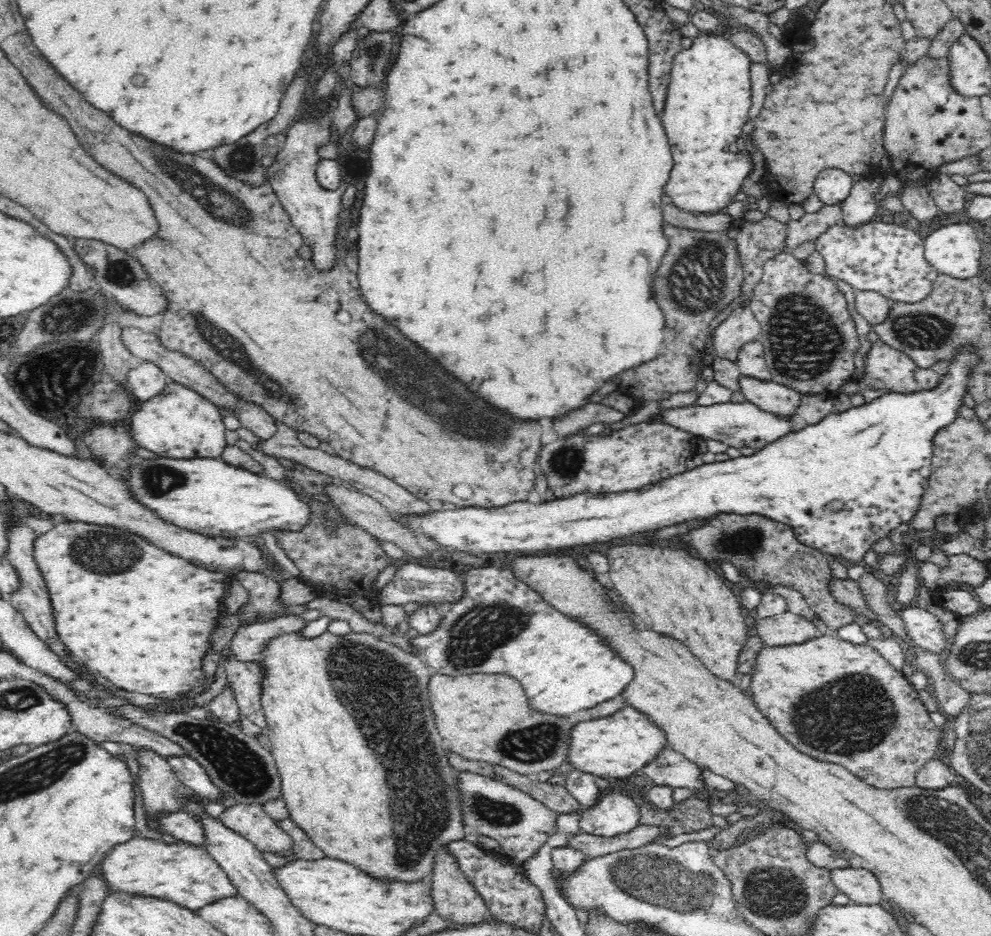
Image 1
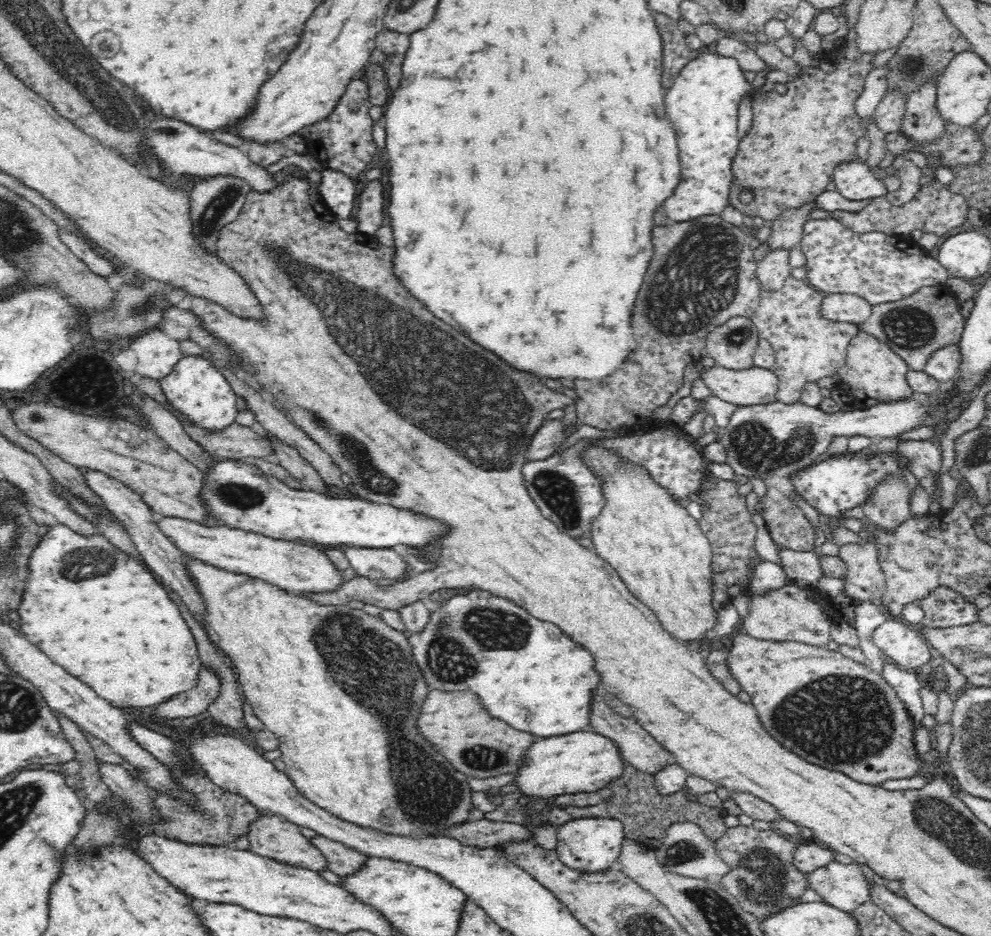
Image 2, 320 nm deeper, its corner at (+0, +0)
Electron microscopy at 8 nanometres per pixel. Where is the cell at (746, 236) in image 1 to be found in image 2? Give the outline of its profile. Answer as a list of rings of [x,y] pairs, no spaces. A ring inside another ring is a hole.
[[[815,203],[802,205],[802,208],[792,208],[782,212],[782,216],[768,225],[771,228],[771,235],[767,242],[760,243],[755,251],[756,262],[763,258],[775,248],[792,249],[798,247],[801,241],[803,224],[810,219],[810,212],[817,209]]]

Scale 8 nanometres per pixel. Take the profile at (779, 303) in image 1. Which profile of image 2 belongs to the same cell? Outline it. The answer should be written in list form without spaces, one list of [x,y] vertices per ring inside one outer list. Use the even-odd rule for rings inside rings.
[[[786,277],[778,289],[761,289],[761,300],[752,314],[760,339],[767,340],[775,350],[771,368],[779,380],[776,400],[792,404],[801,400],[804,386],[824,376],[832,376],[846,364],[847,348],[860,332],[861,325],[832,320],[822,315],[825,294],[806,279]]]

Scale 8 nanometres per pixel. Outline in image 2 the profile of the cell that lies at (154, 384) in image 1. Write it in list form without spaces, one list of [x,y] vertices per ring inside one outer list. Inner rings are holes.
[[[160,328],[142,333],[129,347],[138,360],[133,373],[150,380],[168,376],[183,357],[177,340],[166,336]]]

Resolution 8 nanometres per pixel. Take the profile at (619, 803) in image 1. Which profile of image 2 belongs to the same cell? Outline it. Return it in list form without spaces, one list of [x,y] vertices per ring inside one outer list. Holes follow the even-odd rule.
[[[578,817],[558,826],[556,830],[558,842],[555,850],[568,867],[580,871],[596,872],[598,869],[617,866],[626,840],[626,829],[627,826],[624,826],[623,821],[616,817]]]

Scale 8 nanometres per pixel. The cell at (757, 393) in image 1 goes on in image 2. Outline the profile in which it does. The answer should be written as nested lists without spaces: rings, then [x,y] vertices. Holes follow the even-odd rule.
[[[714,366],[701,371],[701,378],[718,397],[746,408],[776,402],[779,380],[772,370],[758,367],[729,369]]]

